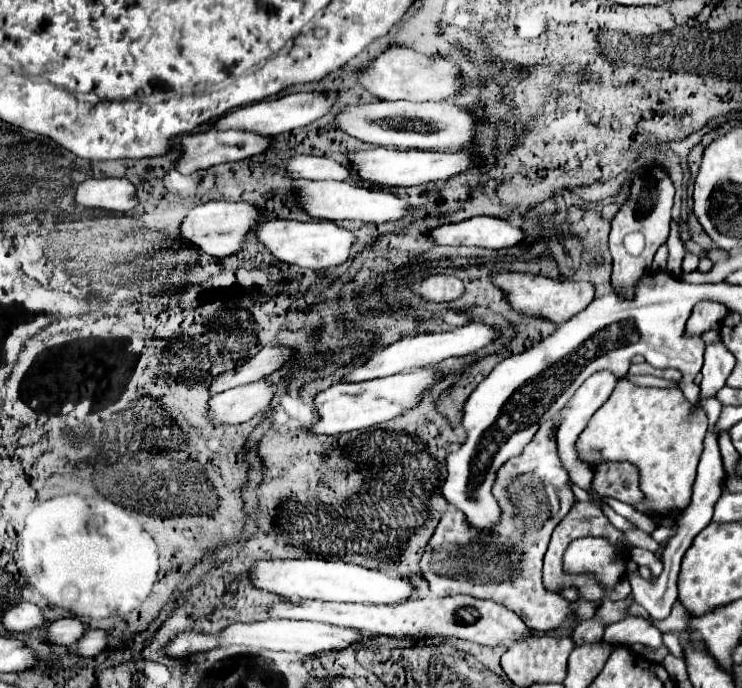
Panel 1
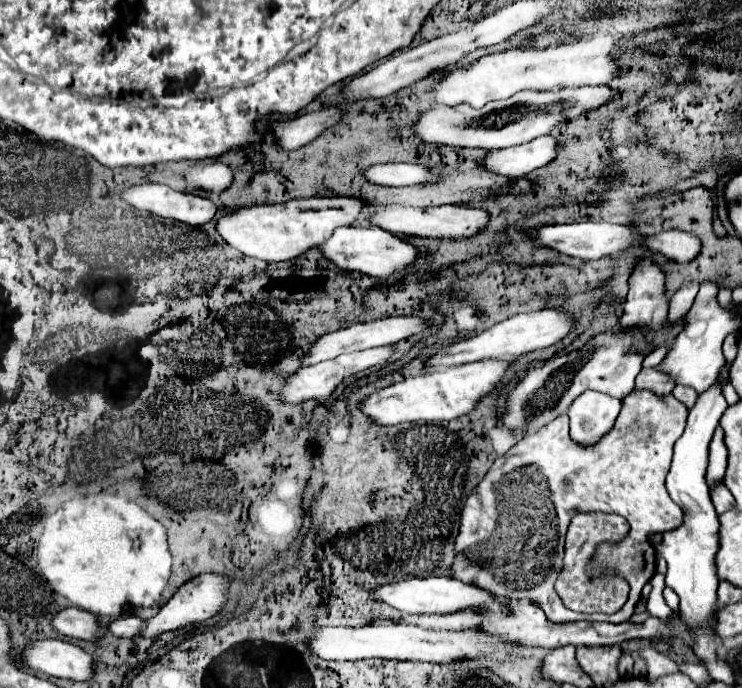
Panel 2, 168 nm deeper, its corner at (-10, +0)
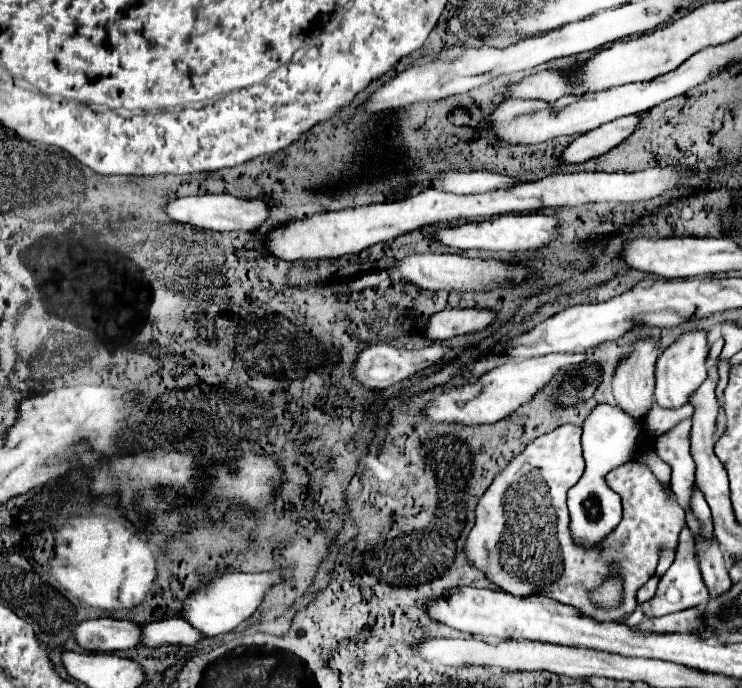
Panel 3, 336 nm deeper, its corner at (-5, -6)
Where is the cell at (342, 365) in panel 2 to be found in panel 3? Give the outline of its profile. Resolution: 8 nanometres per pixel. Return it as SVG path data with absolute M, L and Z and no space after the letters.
M375 344L371 348L365 348L363 352L357 354L357 360L353 360L353 380L365 388L371 388L371 390L377 390L377 388L387 388L399 380L405 380L417 372L421 372L423 368L427 366L433 366L433 364L439 364L443 362L443 354L447 352L445 346L441 344L433 344L433 346L427 346L427 348L421 348L421 350L401 350L401 348L395 348L395 346L389 346L389 344Z

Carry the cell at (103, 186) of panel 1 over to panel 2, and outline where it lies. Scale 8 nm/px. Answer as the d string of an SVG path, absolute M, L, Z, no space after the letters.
M162 184L132 186L122 192L122 198L138 210L146 210L162 218L174 218L190 226L202 226L218 212L218 206L210 198L178 192Z

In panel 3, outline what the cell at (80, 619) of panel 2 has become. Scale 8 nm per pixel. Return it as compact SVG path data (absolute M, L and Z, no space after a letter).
M83 620L75 632L75 642L87 652L113 652L139 646L139 626L129 620Z

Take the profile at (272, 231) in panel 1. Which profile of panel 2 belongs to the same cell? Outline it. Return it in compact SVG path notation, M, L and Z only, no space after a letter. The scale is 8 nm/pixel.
M336 228L330 240L320 246L320 252L342 270L358 270L368 276L392 276L416 262L420 250L408 240L382 228Z

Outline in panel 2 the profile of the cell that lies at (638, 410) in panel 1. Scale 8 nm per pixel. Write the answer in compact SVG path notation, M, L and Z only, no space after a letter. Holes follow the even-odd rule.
M634 390L624 400L618 426L594 448L584 448L576 444L568 430L568 416L562 414L554 418L554 422L542 426L536 434L524 436L514 448L500 456L484 480L472 490L468 496L462 518L460 518L460 534L456 536L456 562L454 562L454 576L462 582L472 582L480 588L490 590L502 598L526 598L536 602L552 622L574 622L574 620L588 620L588 622L626 622L634 614L634 606L640 600L640 592L644 584L656 572L656 554L654 546L650 544L650 534L654 532L668 532L682 524L682 508L672 502L666 490L666 474L670 470L674 442L682 436L686 428L688 408L682 406L672 394L656 396L648 390ZM580 512L612 512L620 514L630 522L630 534L626 540L618 544L602 544L598 548L598 568L604 572L616 570L630 582L630 598L622 610L616 614L580 614L570 612L554 590L554 582L558 578L558 570L562 568L564 558L564 538L570 526L570 520Z

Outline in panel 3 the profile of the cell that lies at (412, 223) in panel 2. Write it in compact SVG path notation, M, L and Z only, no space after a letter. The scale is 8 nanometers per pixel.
M501 214L501 216L485 218L485 220L463 222L457 226L433 228L429 236L443 246L453 246L461 250L481 248L481 250L495 250L495 252L529 252L553 242L559 236L555 232L557 224L559 222L555 218L549 218L543 214Z

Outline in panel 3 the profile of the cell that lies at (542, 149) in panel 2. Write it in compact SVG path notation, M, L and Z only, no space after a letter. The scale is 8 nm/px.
M637 114L617 118L607 124L601 124L599 128L593 128L593 130L581 134L561 152L561 156L559 156L561 162L563 164L577 164L577 162L585 162L589 158L595 158L595 156L609 152L611 148L621 144L629 134L633 134L637 120L639 120Z

